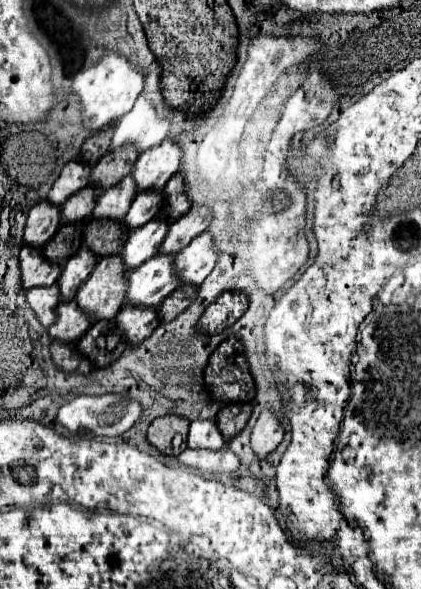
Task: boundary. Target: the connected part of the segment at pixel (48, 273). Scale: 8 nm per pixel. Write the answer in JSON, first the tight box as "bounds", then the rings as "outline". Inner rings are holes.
{"bounds":[21,245,63,289],"outline":[[[25,245],[21,249],[21,275],[23,275],[23,287],[31,289],[31,287],[47,287],[53,285],[63,267],[59,263],[51,263],[43,257],[43,253],[37,247]]]}

